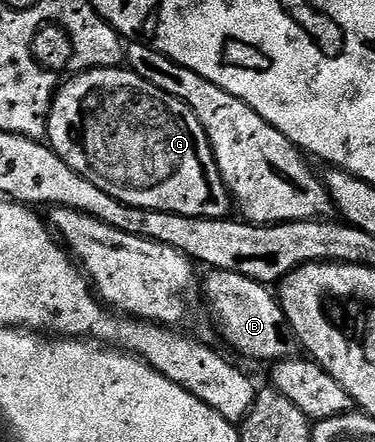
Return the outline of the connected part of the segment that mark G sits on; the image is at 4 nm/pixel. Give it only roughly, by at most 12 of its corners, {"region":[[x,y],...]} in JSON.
{"region":[[127,67],[57,89],[46,141],[122,203],[227,218],[186,103]]}

